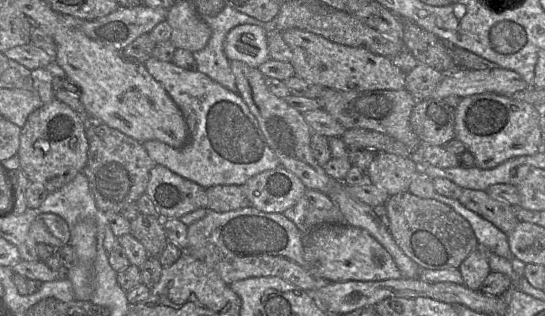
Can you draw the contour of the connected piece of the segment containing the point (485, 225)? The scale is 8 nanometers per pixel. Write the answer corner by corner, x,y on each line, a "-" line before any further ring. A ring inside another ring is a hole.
437,192
434,194
434,199
450,206
469,222
478,241
478,248
485,249
508,260
513,258
507,235
491,222
467,209
458,200
445,197

